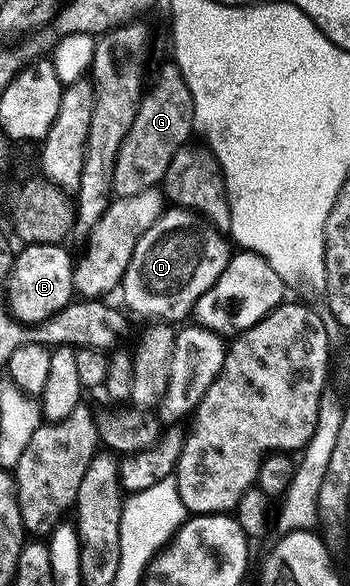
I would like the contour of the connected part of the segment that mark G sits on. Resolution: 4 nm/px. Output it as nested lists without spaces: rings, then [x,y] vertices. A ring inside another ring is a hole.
[[[168,62],[157,72],[153,85],[144,89],[141,101],[137,104],[135,122],[131,122],[131,128],[119,146],[118,156],[115,158],[114,172],[111,174],[110,186],[114,197],[130,196],[140,194],[148,188],[158,187],[164,181],[167,174],[167,166],[171,166],[171,158],[180,148],[190,143],[189,136],[194,135],[193,131],[193,107],[191,106],[191,92],[187,90],[187,82],[183,82],[183,74],[176,66],[176,63]]]

